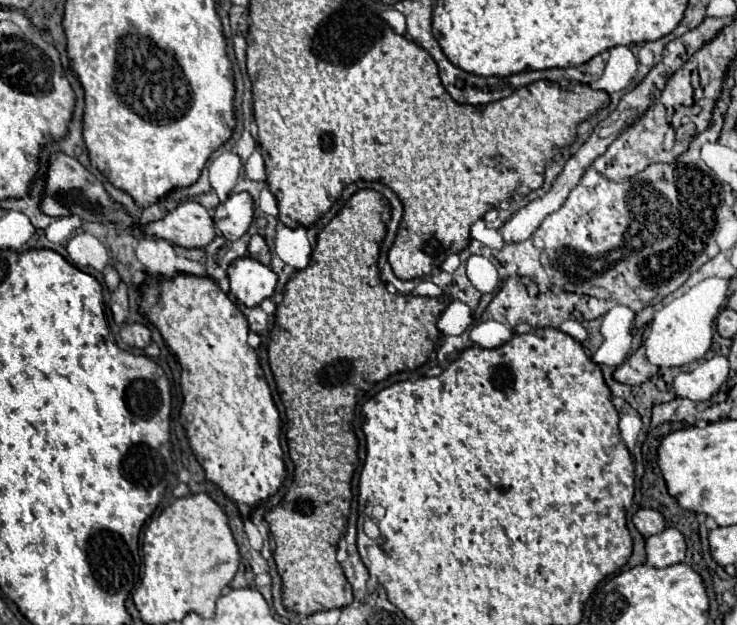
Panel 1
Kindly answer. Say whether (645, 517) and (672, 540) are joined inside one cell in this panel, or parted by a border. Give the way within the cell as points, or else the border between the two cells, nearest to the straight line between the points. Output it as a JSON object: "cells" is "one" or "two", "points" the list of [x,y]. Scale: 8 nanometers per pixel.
{"cells":"two","points":[[645,539],[649,538],[650,536],[654,536],[654,534],[659,534],[660,532],[662,532],[662,530],[665,530],[667,527]]}

